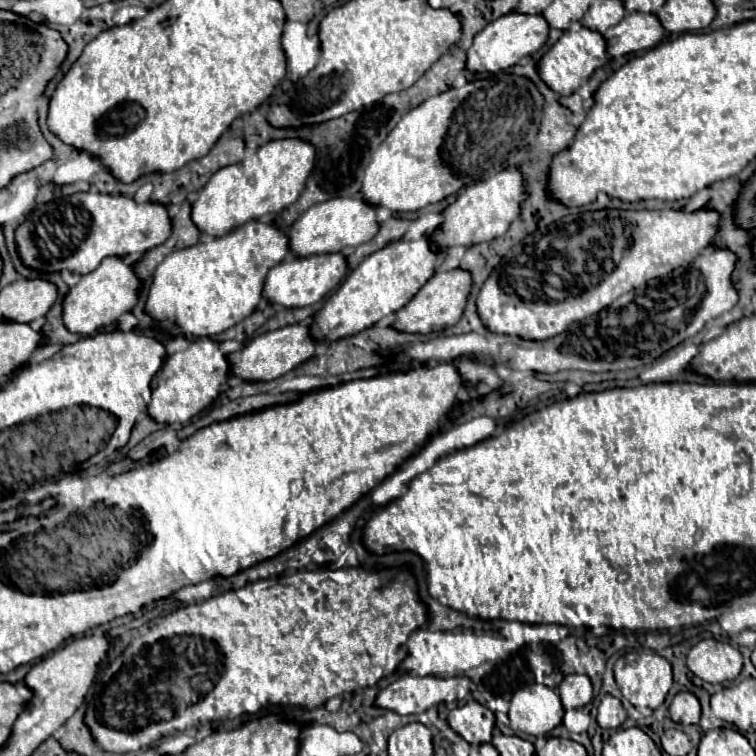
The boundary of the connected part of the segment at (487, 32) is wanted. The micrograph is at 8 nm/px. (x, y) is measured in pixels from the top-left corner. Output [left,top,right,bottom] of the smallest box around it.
[466,11,550,73]

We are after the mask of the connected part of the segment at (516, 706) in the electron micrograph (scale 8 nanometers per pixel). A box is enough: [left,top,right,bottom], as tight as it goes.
[510,685,562,737]

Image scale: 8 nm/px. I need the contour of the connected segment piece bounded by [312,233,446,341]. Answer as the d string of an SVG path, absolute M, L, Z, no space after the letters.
M424 235L416 241L392 241L386 247L368 255L362 263L358 263L344 283L336 287L326 299L324 307L316 315L316 323L312 325L312 335L318 341L326 339L342 339L354 333L364 331L366 327L376 325L384 317L400 311L418 289L434 275L436 267L444 261L444 249L432 249L432 235Z

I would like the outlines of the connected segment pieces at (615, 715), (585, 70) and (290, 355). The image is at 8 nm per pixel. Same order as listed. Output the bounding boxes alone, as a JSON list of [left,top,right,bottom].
[[598,695,626,729],[538,27,606,95],[228,325,318,381]]

